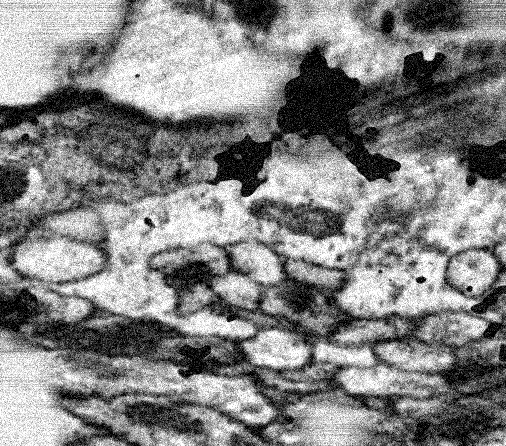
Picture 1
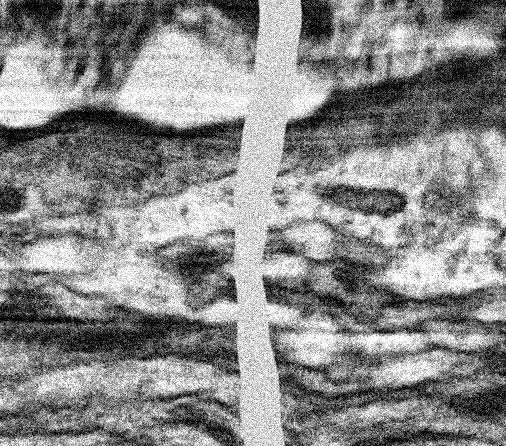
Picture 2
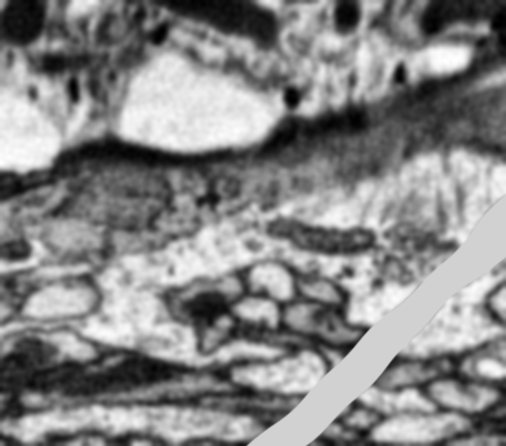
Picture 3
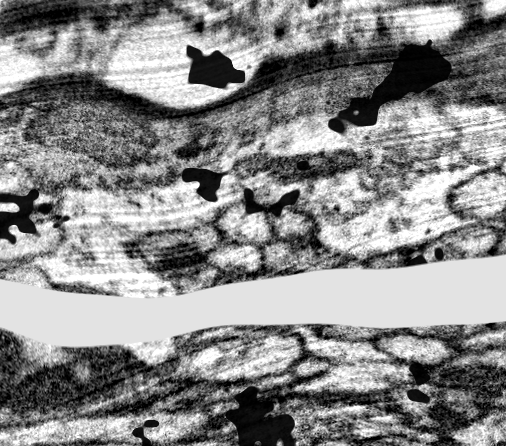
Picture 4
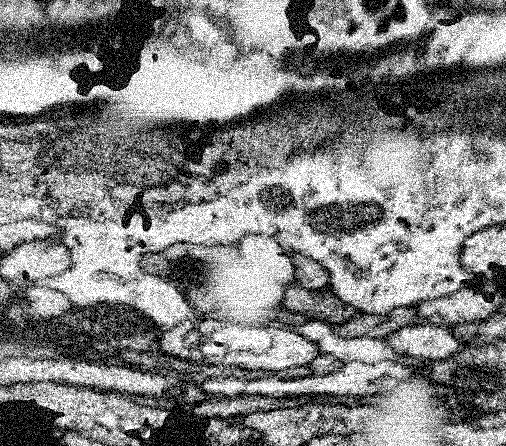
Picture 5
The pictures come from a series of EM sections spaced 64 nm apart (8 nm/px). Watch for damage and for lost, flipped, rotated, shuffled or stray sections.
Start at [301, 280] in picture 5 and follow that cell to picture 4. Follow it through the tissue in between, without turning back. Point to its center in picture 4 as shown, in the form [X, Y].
[287, 224]

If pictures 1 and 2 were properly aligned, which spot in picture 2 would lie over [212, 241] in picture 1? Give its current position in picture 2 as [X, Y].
[227, 229]

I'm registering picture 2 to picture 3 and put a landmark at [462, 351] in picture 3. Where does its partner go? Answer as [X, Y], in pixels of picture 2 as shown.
[456, 294]

